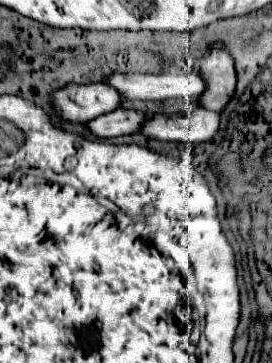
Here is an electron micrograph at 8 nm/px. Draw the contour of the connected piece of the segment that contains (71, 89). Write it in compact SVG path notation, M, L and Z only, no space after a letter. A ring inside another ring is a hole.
M68 83L52 91L52 107L60 119L70 123L88 123L96 115L110 113L120 107L120 93L108 85Z

